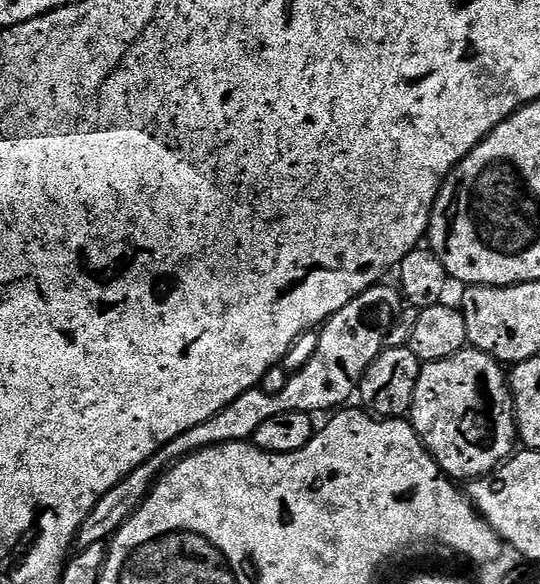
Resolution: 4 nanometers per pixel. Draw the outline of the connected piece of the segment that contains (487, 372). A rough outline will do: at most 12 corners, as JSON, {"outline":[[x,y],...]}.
{"outline":[[471,346],[421,367],[410,423],[471,482],[518,444],[500,361]]}

